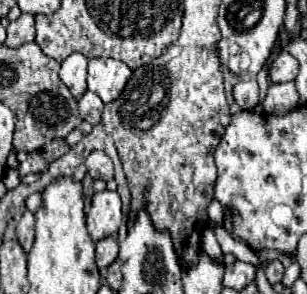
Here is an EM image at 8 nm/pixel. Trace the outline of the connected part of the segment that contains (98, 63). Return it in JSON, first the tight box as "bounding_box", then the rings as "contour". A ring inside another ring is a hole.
{"bounding_box":[88,58,132,102],"contour":[[[92,58],[88,62],[88,90],[96,92],[102,102],[112,102],[124,90],[132,70],[114,58]]]}

